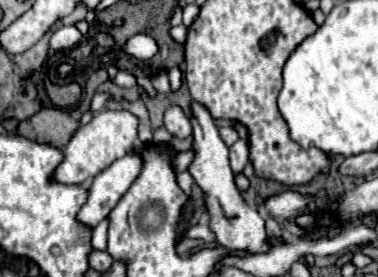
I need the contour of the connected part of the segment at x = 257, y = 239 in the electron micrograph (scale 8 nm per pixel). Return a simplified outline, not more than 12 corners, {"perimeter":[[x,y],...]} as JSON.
{"perimeter":[[191,101],[193,161],[219,245],[269,251],[265,221],[243,201],[213,117]]}

